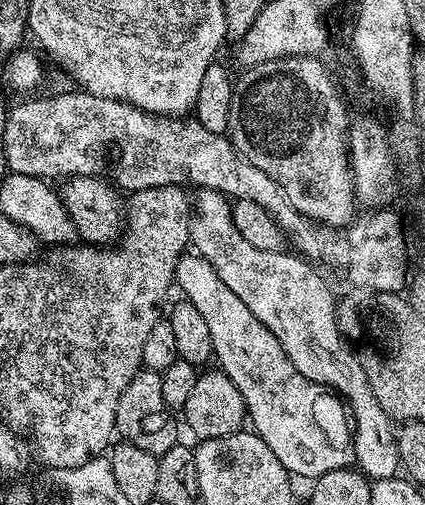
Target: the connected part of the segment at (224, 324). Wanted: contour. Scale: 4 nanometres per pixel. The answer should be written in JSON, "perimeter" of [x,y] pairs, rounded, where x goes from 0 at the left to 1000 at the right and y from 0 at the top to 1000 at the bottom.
{"perimeter":[[[440,499],[424,509],[412,533],[412,558],[419,572],[421,566],[431,572],[428,588],[449,598],[454,610],[464,610],[464,618],[473,618],[473,628],[487,636],[501,673],[504,715],[513,731],[534,741],[548,760],[558,760],[558,776],[567,776],[581,802],[588,850],[607,867],[624,871],[624,879],[633,879],[642,903],[661,911],[678,939],[696,949],[739,950],[793,927],[833,925],[831,836],[809,790],[786,772],[729,756],[718,745],[708,745],[708,737],[699,737],[699,729],[689,729],[689,713],[671,705],[661,673],[652,673],[652,665],[642,665],[642,657],[633,657],[633,650],[624,650],[624,642],[614,642],[614,634],[605,634],[605,626],[586,618],[586,608],[569,598],[567,586],[541,574],[539,562],[529,562],[529,554],[511,547],[511,531],[501,531],[501,523],[466,499]]]}

